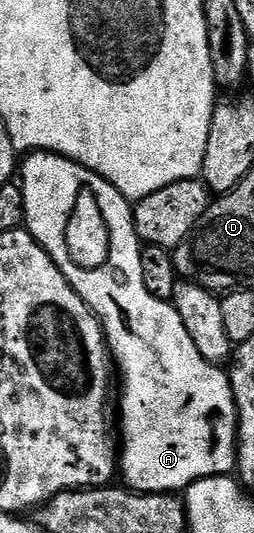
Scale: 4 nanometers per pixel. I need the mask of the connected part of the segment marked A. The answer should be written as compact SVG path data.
M32 152L27 155L28 158L23 159L22 165L18 170L18 182L19 185L24 188L24 199L26 200L26 216L24 217L26 228L34 236L34 240L38 240L38 244L43 250L52 257L54 264L62 272L62 276L66 276L68 283L74 288L74 292L78 292L78 296L82 296L82 300L85 304L91 308L92 313L95 314L96 319L100 321L101 328L104 329L104 336L108 339L108 349L114 359L115 365L118 367L118 374L124 377L124 395L120 398L120 430L118 426L118 434L124 437L124 443L121 441L118 446L118 470L122 475L124 474L123 485L127 489L135 490L137 494L170 494L173 492L184 492L187 491L188 487L192 485L193 482L201 482L204 478L218 478L221 476L228 476L237 469L236 465L236 443L238 441L238 431L236 428L236 401L232 395L232 380L227 373L224 374L219 365L215 362L208 362L202 356L202 352L198 352L198 348L194 344L194 340L190 340L190 332L186 332L186 324L182 324L182 316L178 316L175 306L171 302L163 302L158 300L154 296L150 296L150 292L146 292L146 284L142 284L142 256L140 251L142 249L142 243L140 237L136 234L136 229L134 228L134 220L132 219L132 212L134 209L133 203L129 199L122 196L122 192L118 192L118 188L114 188L114 184L110 184L102 176L98 176L94 172L90 172L85 166L80 166L77 162L71 162L68 158L63 158L61 154L50 154L47 152Z

